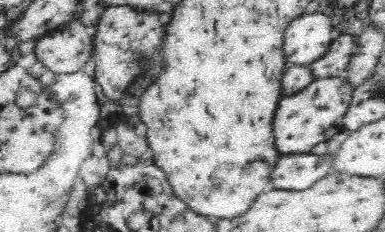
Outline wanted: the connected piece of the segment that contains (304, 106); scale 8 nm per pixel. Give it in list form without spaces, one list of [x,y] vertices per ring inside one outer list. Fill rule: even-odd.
[[[327,77],[316,78],[301,92],[281,98],[274,119],[275,141],[279,151],[291,155],[333,146],[343,136],[341,120],[347,113],[353,92],[349,79]]]

